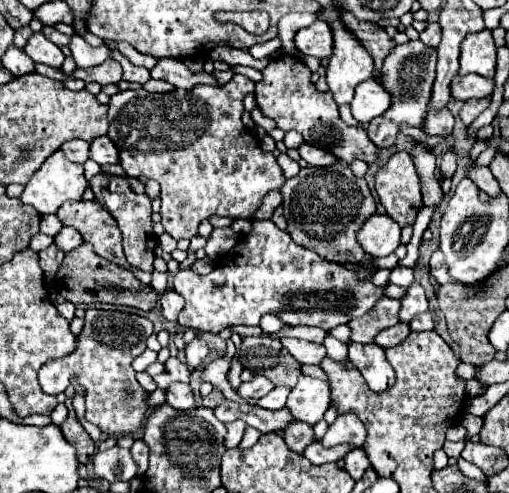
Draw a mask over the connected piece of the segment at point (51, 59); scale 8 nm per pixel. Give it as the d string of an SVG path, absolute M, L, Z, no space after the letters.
M36 32L30 36L30 40L24 46L24 52L40 64L48 64L52 68L60 68L64 62L64 54L58 46L54 46L48 38L44 38L42 32Z

